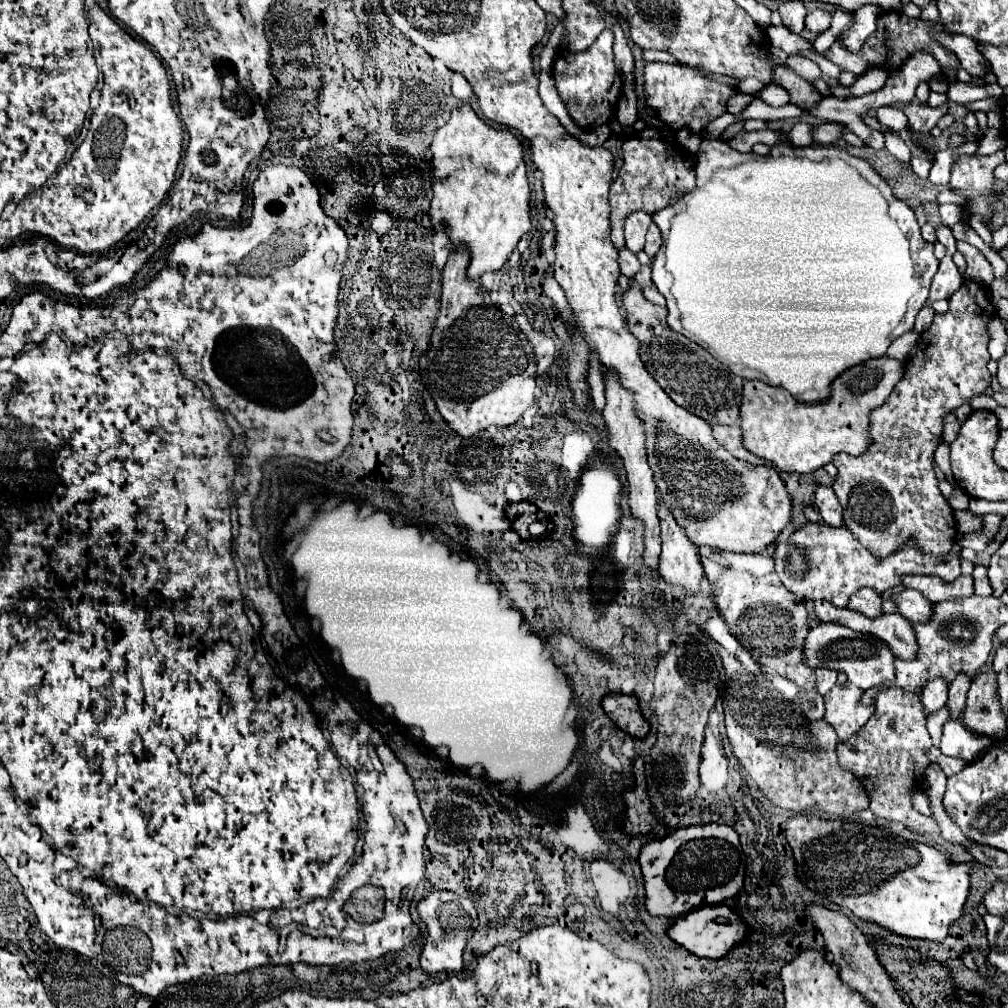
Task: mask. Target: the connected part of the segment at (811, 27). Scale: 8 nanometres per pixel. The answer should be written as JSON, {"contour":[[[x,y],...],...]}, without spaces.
{"contour":[[[815,10],[815,12],[807,14],[807,18],[805,18],[805,30],[809,30],[811,34],[821,34],[821,32],[825,32],[829,28],[831,18],[833,16],[829,12]]]}

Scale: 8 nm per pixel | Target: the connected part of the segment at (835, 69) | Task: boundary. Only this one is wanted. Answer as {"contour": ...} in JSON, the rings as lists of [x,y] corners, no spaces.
{"contour":[[[805,52],[804,54],[802,54],[802,56],[816,62],[818,66],[821,68],[821,71],[824,75],[839,81],[839,76],[841,75],[842,71],[837,65],[824,59],[819,54],[814,52]]]}

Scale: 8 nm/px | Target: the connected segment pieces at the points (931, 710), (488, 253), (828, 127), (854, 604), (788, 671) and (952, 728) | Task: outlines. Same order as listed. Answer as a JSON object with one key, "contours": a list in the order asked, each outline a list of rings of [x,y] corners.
{"contours":[[[[941,680],[929,682],[919,696],[919,702],[923,706],[925,716],[935,714],[939,708],[943,708],[945,700],[947,700],[947,684],[941,684]]],[[[469,104],[451,112],[449,122],[435,132],[429,146],[431,150],[431,172],[433,172],[433,198],[427,210],[433,232],[445,232],[449,236],[449,250],[467,248],[471,254],[467,276],[471,280],[485,272],[501,270],[517,242],[531,228],[529,220],[529,182],[527,168],[523,162],[523,146],[511,132],[501,132],[477,118]]],[[[825,122],[825,124],[813,126],[811,136],[813,136],[813,140],[815,140],[817,144],[831,144],[831,142],[835,142],[837,138],[841,138],[841,126],[835,124],[835,122]]],[[[859,588],[853,596],[849,596],[847,608],[853,612],[861,612],[869,618],[877,618],[883,614],[881,604],[883,604],[883,600],[877,592],[873,592],[871,588]]],[[[725,570],[713,582],[713,586],[719,588],[719,594],[715,594],[715,604],[723,612],[731,634],[735,634],[735,638],[753,654],[753,658],[759,664],[777,670],[801,690],[813,690],[815,674],[811,668],[801,664],[801,644],[809,632],[805,602],[781,586],[775,572],[757,578],[747,572]]],[[[949,720],[943,726],[941,752],[945,756],[961,758],[967,764],[979,760],[991,748],[991,738],[975,738],[969,730],[961,726],[959,720]]]]}

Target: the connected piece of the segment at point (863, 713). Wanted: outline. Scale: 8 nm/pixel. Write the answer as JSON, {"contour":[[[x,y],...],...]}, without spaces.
{"contour":[[[843,684],[843,686],[831,688],[823,696],[825,700],[823,720],[835,728],[839,744],[853,738],[855,732],[859,732],[865,726],[865,722],[873,716],[869,708],[863,708],[863,704],[857,704],[857,700],[861,698],[861,692],[863,690],[853,688],[851,684]]]}

